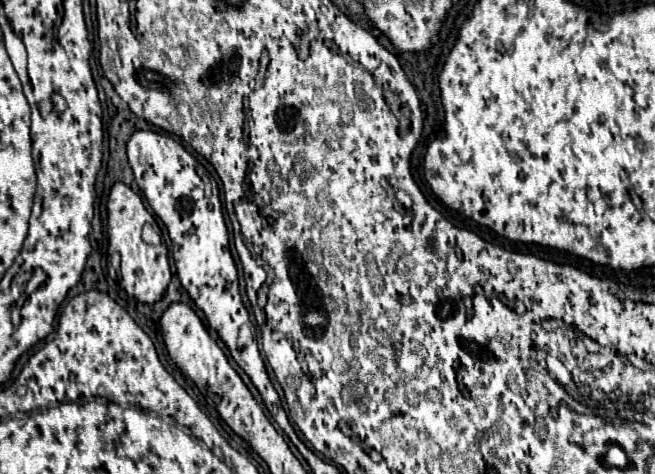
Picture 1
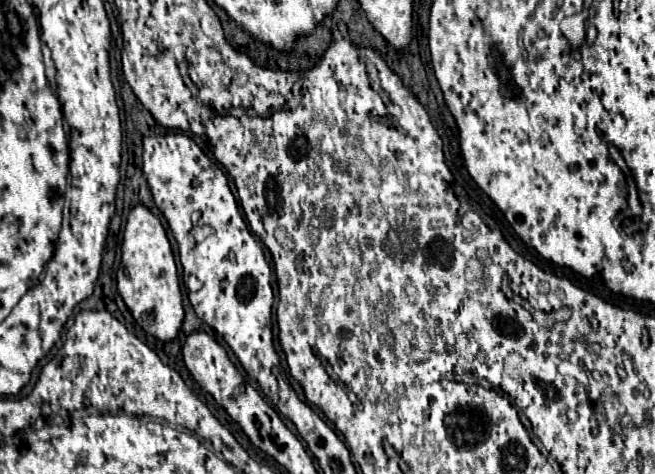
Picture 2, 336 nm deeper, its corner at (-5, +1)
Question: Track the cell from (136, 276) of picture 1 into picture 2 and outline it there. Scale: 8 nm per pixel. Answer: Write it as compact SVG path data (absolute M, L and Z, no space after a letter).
M137 205L127 217L121 259L129 276L121 266L116 277L117 289L133 319L145 333L153 335L155 339L165 343L173 341L179 335L185 319L177 267L161 221L143 205Z

